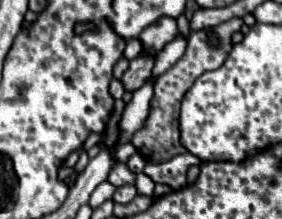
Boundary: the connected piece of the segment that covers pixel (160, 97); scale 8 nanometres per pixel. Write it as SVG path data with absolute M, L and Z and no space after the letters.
M233 18L227 20L215 28L207 28L207 30L197 30L191 32L189 40L187 40L187 50L183 54L183 58L169 68L163 76L157 78L155 82L155 96L151 100L149 106L149 116L143 124L141 130L137 130L131 138L133 146L149 160L149 162L165 162L177 154L183 154L185 148L179 142L179 106L181 106L181 98L185 96L185 92L193 86L193 82L207 70L215 70L219 68L225 58L231 52L231 34L237 32L243 26L241 18Z

